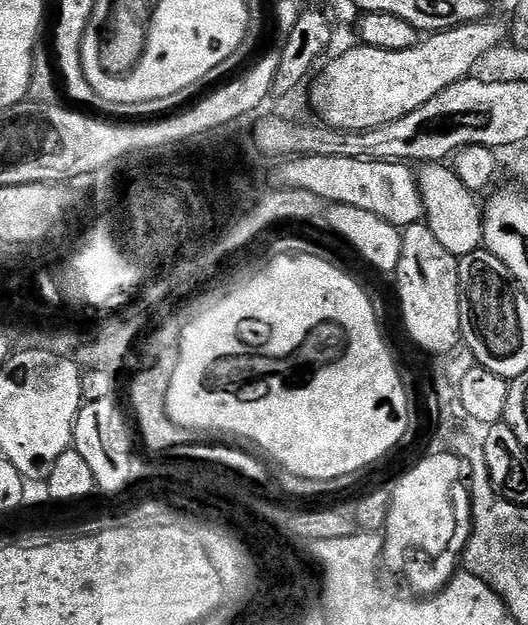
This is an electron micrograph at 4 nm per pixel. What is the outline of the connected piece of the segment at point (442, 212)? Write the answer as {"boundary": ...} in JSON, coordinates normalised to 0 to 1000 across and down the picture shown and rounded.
{"boundary":[[[807,261],[797,270],[801,270],[799,275],[788,277],[790,296],[805,331],[801,352],[811,358],[816,374],[831,381],[833,390],[856,410],[871,413],[905,402],[915,390],[911,382],[915,333],[905,315],[871,290],[856,267],[841,261]]]}

